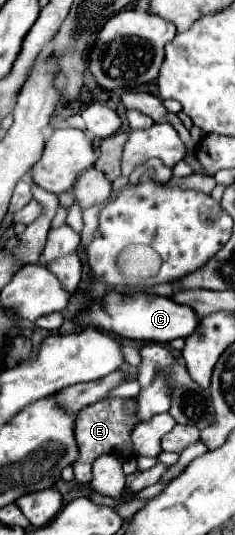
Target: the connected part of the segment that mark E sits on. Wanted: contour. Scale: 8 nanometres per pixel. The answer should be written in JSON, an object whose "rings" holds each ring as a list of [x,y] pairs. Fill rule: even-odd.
{"rings":[[[102,399],[98,403],[92,403],[90,407],[82,409],[76,415],[74,437],[76,437],[76,445],[78,445],[78,459],[74,461],[72,467],[74,467],[74,475],[76,475],[78,483],[90,483],[92,481],[92,463],[94,463],[96,457],[100,457],[104,453],[122,455],[120,453],[122,445],[132,455],[130,433],[132,433],[134,425],[138,423],[138,419],[134,417],[134,411],[136,411],[134,401],[126,401],[126,399]]]}

